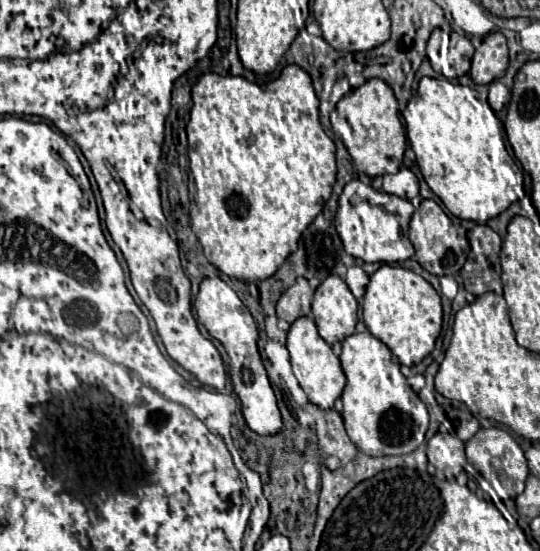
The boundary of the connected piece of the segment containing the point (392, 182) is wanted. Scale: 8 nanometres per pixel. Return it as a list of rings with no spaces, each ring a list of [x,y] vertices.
[[[400,168],[398,174],[386,174],[384,176],[382,190],[388,194],[394,194],[398,198],[412,200],[418,196],[418,178],[408,168]]]

